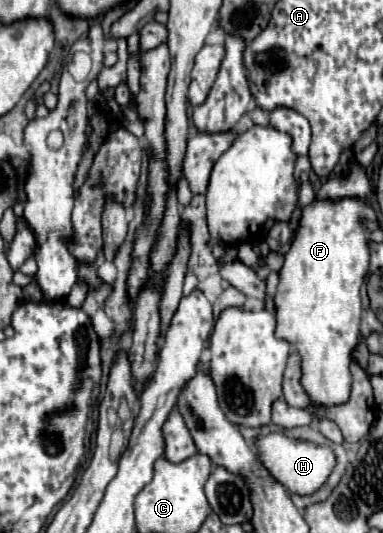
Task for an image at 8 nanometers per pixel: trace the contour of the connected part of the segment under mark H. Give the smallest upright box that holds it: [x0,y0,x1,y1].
[257,434,335,494]

